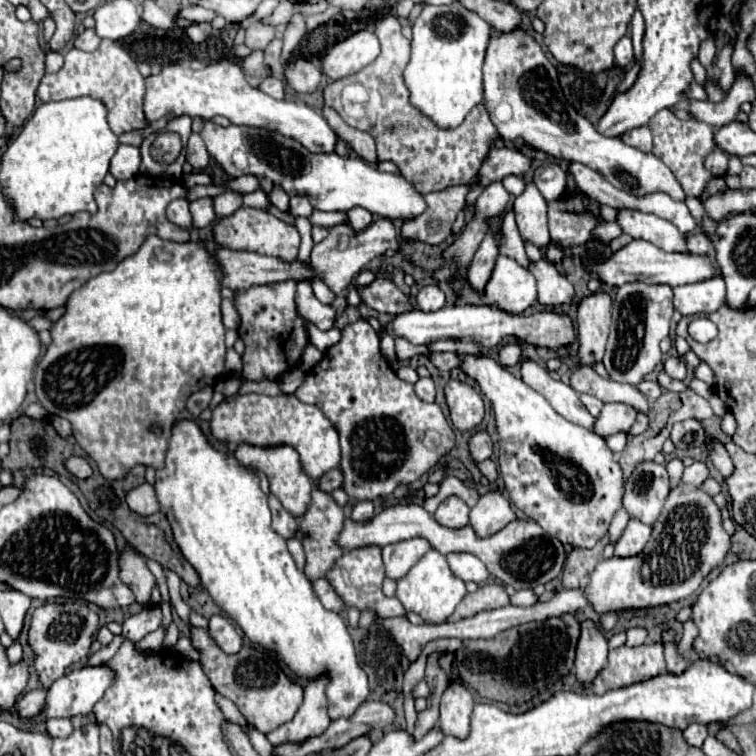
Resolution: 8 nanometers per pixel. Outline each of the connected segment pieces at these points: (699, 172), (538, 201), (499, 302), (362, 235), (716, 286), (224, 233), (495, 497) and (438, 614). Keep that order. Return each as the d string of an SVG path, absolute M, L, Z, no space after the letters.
M661 109L659 113L655 113L651 117L651 121L647 123L647 127L653 133L653 153L657 157L661 157L661 161L673 169L675 177L681 181L683 189L687 195L699 197L707 185L707 181L713 177L705 167L703 167L703 159L717 149L715 141L713 141L713 129L707 123L701 121L681 121L677 117L669 117L669 109Z
M533 183L527 185L523 195L515 197L513 213L523 241L533 243L535 247L549 245L551 239L547 231L547 201Z
M499 255L483 295L487 305L519 315L537 303L535 277L519 267L513 259Z
M379 219L373 225L369 225L365 231L357 231L357 233L349 225L341 223L341 225L331 227L327 239L323 239L321 243L313 247L311 265L317 277L331 289L331 293L339 295L343 289L347 289L353 283L355 275L359 275L371 259L385 255L385 251L389 249L397 251L399 247L401 247L399 233L389 219Z
M723 279L681 285L681 287L675 287L673 291L675 291L675 299L673 299L675 309L679 309L681 315L713 313L725 305L725 281Z
M241 207L229 217L221 217L215 227L213 227L213 239L219 245L225 245L229 249L243 249L243 251L259 251L259 245L297 245L297 229L275 215L261 211L261 209L251 209L251 207Z
M491 491L491 493L485 493L479 499L479 503L471 509L469 525L473 527L477 537L491 537L513 519L515 519L515 513L509 501L499 491Z
M431 549L401 581L397 581L397 599L407 611L421 615L425 623L445 623L465 595L465 583L451 573L445 555L435 549Z

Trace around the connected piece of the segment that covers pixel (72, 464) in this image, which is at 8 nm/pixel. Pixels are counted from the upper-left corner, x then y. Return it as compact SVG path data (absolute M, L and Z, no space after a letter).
M69 457L65 465L67 465L69 473L73 473L73 476L79 479L86 479L93 473L91 465L85 457Z

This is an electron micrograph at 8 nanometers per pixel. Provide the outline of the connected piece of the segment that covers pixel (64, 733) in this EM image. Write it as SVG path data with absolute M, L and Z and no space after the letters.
M49 719L47 731L51 737L69 737L73 731L73 725L69 719Z

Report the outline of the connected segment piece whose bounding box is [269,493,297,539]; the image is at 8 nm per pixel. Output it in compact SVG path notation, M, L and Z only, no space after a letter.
M269 493L269 507L271 507L271 513L273 513L273 529L285 537L285 539L291 539L297 531L297 519L283 509L283 505L279 503L279 499L275 495Z

